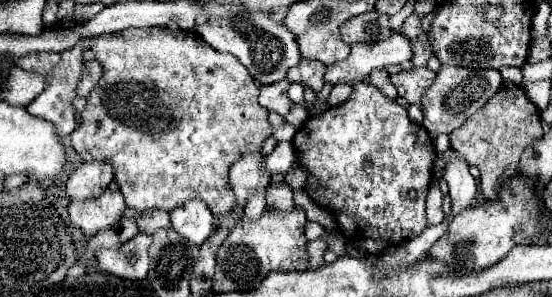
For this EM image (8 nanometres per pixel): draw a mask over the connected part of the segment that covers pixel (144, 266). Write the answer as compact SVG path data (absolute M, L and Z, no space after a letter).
M142 232L116 250L102 250L96 254L102 270L118 278L142 280L148 272L148 246L152 238Z

